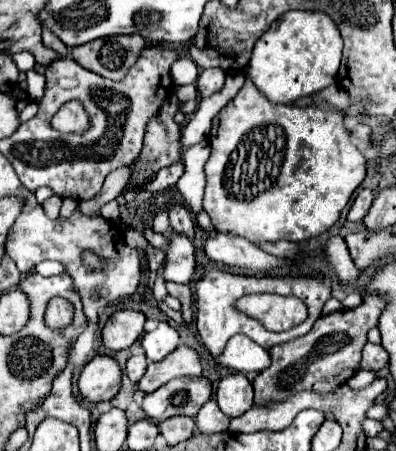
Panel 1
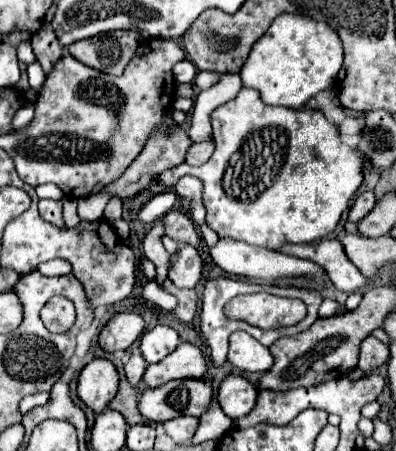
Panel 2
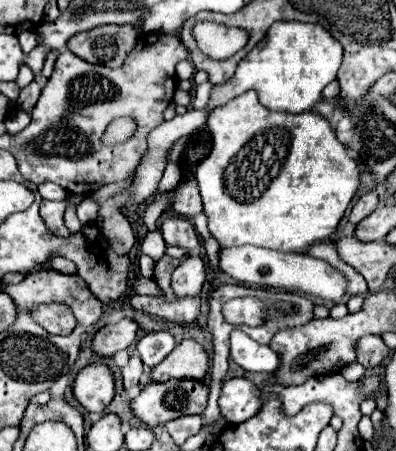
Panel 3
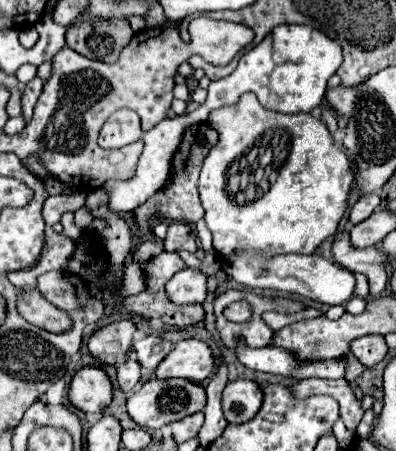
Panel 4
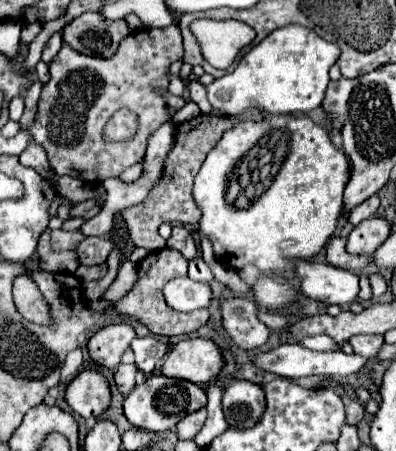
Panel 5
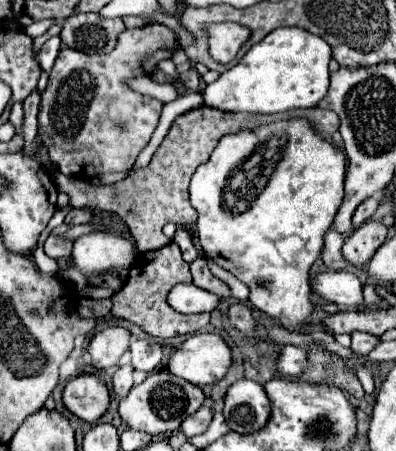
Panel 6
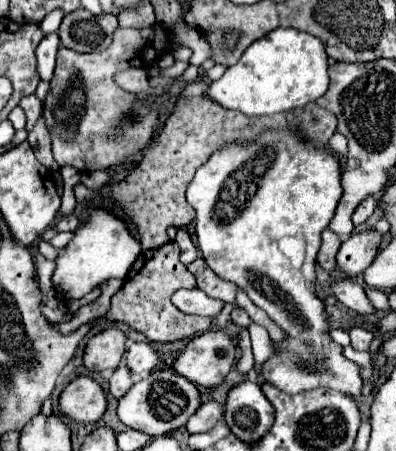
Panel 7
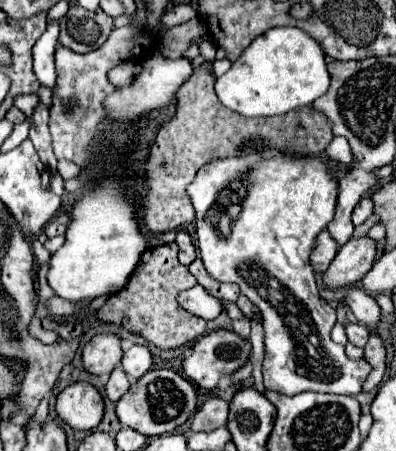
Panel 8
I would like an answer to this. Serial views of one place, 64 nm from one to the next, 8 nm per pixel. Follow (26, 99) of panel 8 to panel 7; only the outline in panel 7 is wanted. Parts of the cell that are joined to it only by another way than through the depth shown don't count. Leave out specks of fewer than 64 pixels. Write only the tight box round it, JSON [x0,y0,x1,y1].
[20,94,42,128]

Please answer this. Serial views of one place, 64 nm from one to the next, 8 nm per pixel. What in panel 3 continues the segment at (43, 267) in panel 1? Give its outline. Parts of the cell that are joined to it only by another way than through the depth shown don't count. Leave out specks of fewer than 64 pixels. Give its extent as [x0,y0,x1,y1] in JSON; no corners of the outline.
[50,257,77,274]

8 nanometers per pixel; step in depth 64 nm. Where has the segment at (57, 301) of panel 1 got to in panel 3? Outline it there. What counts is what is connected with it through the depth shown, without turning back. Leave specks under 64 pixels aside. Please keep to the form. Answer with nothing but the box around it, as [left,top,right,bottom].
[32,302,76,334]

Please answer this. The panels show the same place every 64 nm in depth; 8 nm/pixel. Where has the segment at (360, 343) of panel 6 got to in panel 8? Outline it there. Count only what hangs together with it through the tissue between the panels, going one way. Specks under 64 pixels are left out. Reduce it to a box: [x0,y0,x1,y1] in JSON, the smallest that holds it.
[346,324,370,348]

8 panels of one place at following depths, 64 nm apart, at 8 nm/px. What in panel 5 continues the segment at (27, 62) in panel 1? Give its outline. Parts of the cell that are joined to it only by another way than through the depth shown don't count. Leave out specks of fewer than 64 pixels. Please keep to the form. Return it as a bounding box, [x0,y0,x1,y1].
[20,22,42,46]

